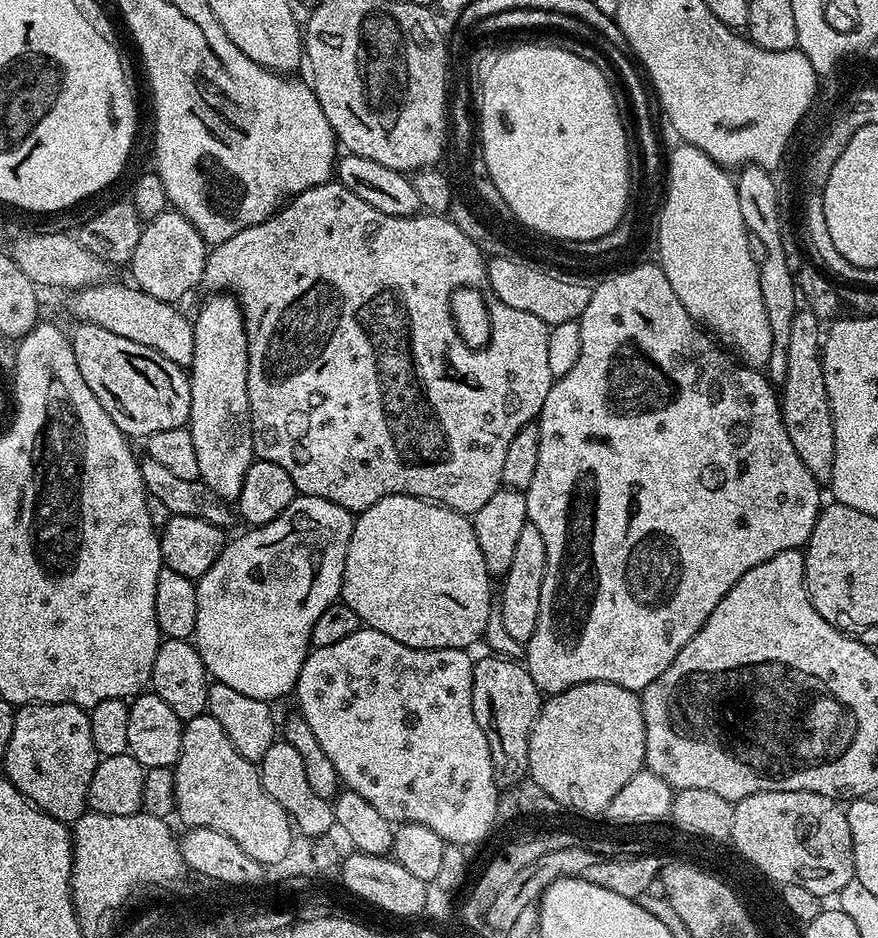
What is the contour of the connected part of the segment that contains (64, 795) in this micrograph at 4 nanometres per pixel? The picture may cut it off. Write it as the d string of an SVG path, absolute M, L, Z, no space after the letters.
M25 704L16 708L11 744L2 757L3 775L31 804L50 814L56 820L74 822L88 808L90 778L98 763L94 738L90 734L92 717L76 704Z

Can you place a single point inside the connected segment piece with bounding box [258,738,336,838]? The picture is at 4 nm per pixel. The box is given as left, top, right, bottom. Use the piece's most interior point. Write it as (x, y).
(282, 775)

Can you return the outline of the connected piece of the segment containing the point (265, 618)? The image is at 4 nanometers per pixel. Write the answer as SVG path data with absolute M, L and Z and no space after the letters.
M297 495L296 499L265 524L249 527L248 532L225 543L214 566L196 581L198 618L194 643L200 652L209 677L217 684L225 684L246 694L276 702L279 696L293 691L296 679L308 657L314 622L331 604L340 600L342 574L346 566L346 550L354 523L353 513L338 502L317 496Z

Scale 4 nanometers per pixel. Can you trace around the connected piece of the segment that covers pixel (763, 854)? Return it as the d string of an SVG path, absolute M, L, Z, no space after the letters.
M759 792L750 794L746 798L735 801L734 804L734 826L730 837L731 843L736 843L736 848L761 872L764 876L769 876L772 880L777 880L780 886L793 884L794 886L806 886L806 890L817 894L832 892L838 894L846 885L854 879L854 858L852 857L852 839L850 838L850 822L847 811L843 807L839 808L837 801L830 796L814 794L813 792Z

